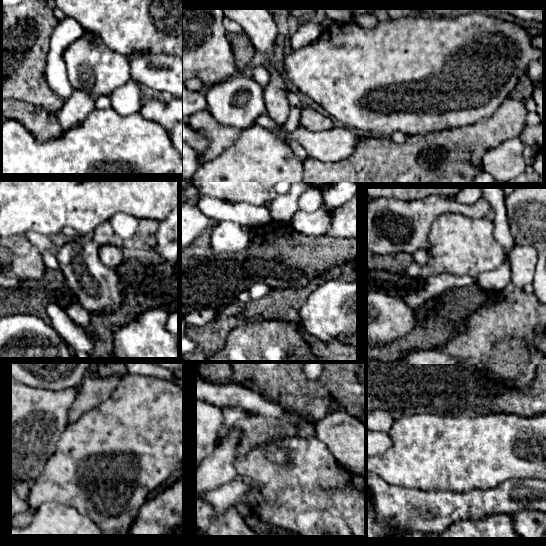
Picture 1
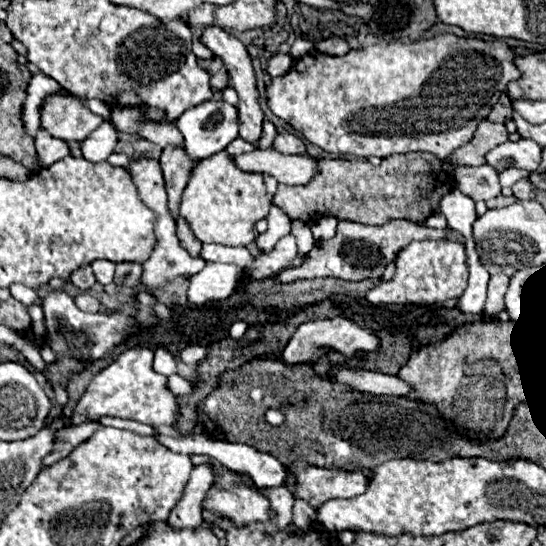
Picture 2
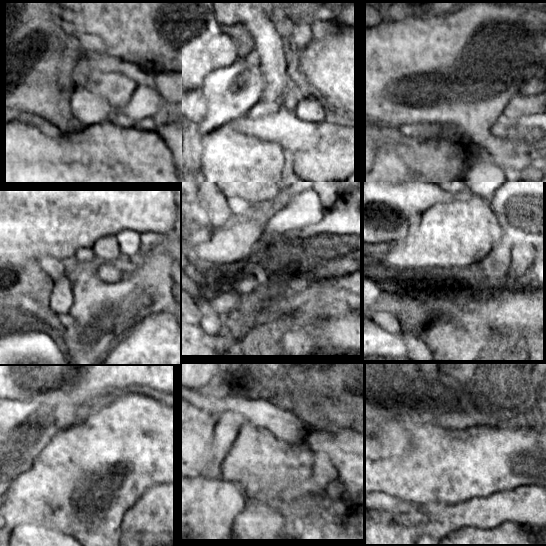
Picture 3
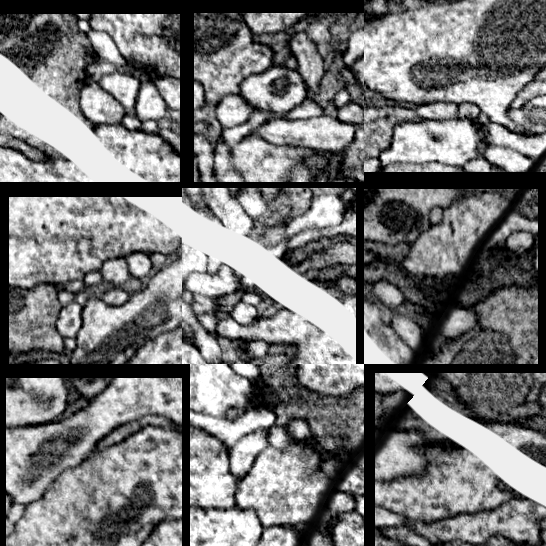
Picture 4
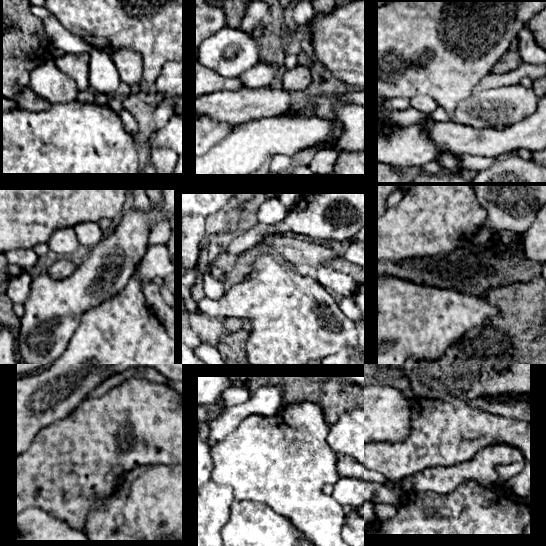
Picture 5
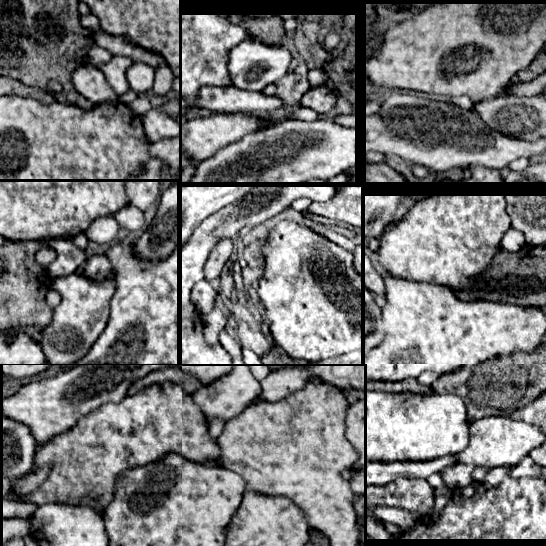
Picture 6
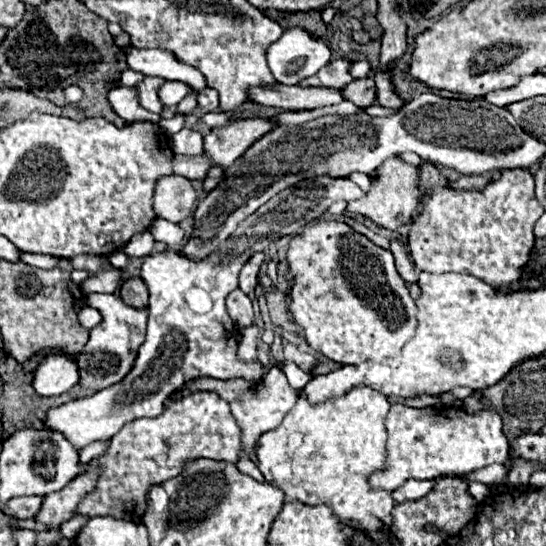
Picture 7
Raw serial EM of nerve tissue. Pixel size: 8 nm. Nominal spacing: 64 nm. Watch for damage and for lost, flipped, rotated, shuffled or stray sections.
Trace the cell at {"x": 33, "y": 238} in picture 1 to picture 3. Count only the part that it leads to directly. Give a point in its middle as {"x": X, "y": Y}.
{"x": 54, "y": 267}

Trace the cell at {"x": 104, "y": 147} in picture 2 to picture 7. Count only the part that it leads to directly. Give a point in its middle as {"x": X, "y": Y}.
{"x": 171, "y": 94}

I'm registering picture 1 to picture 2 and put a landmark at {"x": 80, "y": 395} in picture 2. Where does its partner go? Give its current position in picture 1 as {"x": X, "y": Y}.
{"x": 99, "y": 348}

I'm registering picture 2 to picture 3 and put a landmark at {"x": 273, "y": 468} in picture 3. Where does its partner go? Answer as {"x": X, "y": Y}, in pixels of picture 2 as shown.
{"x": 252, "y": 511}

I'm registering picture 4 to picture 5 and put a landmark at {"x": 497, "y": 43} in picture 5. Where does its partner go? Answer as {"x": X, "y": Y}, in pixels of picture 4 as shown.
{"x": 541, "y": 54}

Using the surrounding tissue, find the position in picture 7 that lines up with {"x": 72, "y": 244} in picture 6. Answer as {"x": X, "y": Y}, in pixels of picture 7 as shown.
{"x": 108, "y": 260}

